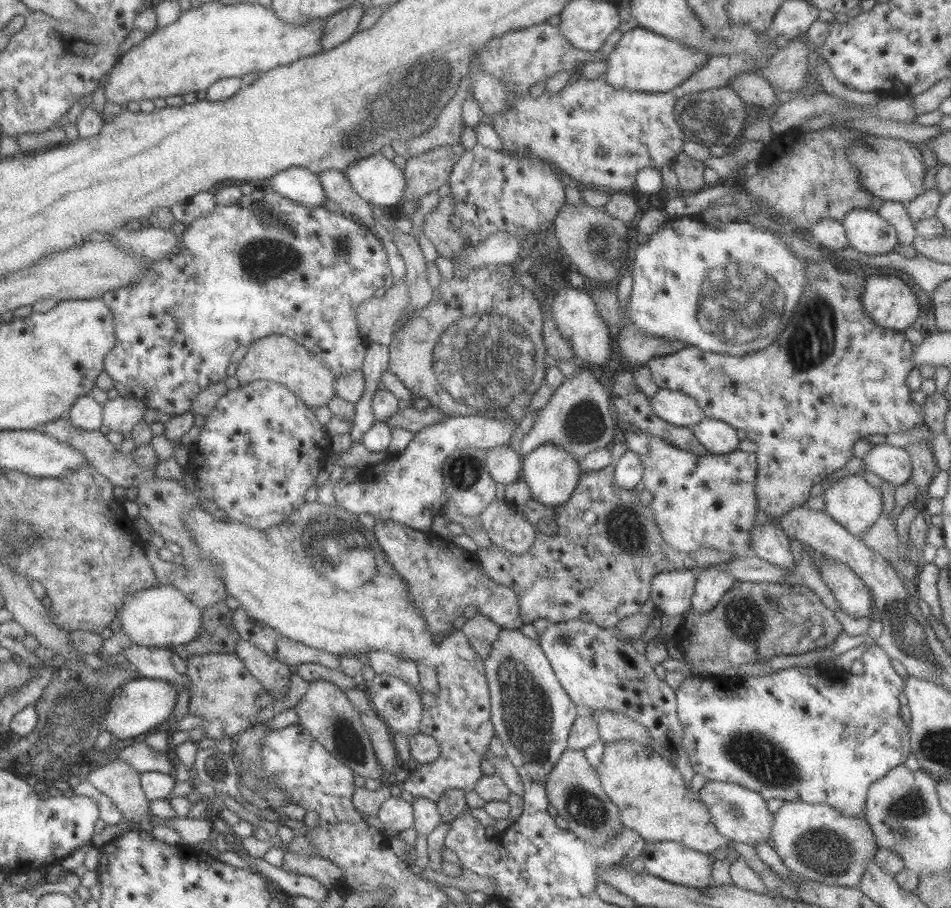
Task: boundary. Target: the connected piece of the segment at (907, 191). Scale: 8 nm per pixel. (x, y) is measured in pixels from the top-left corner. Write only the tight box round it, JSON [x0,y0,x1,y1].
[845,132,926,203]

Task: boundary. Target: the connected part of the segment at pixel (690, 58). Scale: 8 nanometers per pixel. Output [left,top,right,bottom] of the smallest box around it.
[603,28,707,92]

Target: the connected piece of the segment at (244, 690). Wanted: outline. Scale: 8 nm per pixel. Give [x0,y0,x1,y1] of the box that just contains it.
[186,653,308,739]

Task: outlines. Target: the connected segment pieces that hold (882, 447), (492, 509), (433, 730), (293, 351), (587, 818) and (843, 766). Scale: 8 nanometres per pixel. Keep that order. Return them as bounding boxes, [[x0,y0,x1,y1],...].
[[861,442,912,485],[477,499,535,554],[398,630,495,802],[234,335,335,409],[545,748,623,846],[674,645,909,816]]

